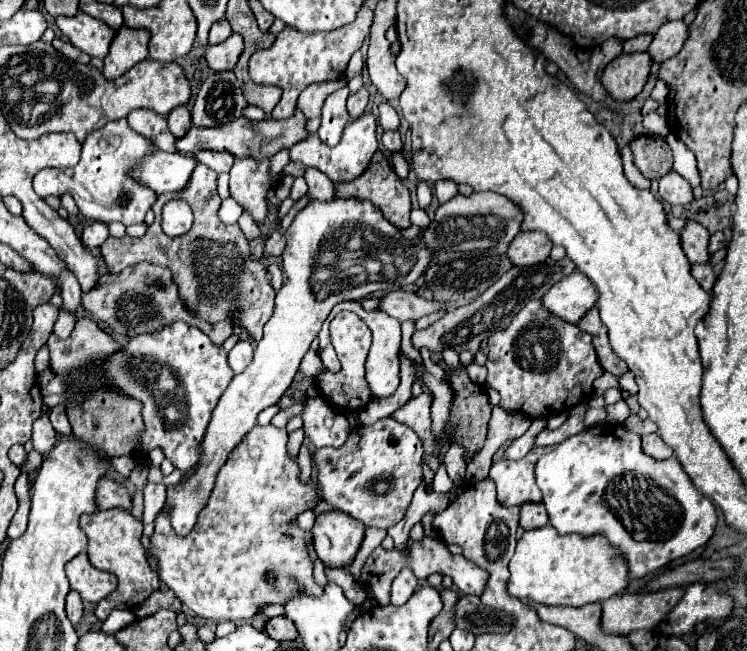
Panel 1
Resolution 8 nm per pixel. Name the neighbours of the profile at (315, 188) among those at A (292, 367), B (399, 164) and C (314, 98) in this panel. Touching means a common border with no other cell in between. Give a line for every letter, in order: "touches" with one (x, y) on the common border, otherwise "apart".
A: touches (322, 201)
B: apart
C: apart

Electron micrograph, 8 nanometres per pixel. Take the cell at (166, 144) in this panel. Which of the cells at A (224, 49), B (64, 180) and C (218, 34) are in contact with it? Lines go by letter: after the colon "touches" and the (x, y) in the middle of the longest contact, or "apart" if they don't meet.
A: apart
B: touches (138, 133)
C: apart

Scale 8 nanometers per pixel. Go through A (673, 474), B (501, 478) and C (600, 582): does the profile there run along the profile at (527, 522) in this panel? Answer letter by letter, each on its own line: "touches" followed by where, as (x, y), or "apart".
A: touches (546, 511)
B: touches (530, 502)
C: touches (537, 528)

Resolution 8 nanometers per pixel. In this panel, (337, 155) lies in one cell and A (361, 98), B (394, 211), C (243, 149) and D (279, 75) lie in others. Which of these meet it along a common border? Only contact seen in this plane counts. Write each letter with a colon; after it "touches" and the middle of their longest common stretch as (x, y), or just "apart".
A: touches (357, 116)
B: touches (361, 172)
C: touches (300, 140)
D: apart

